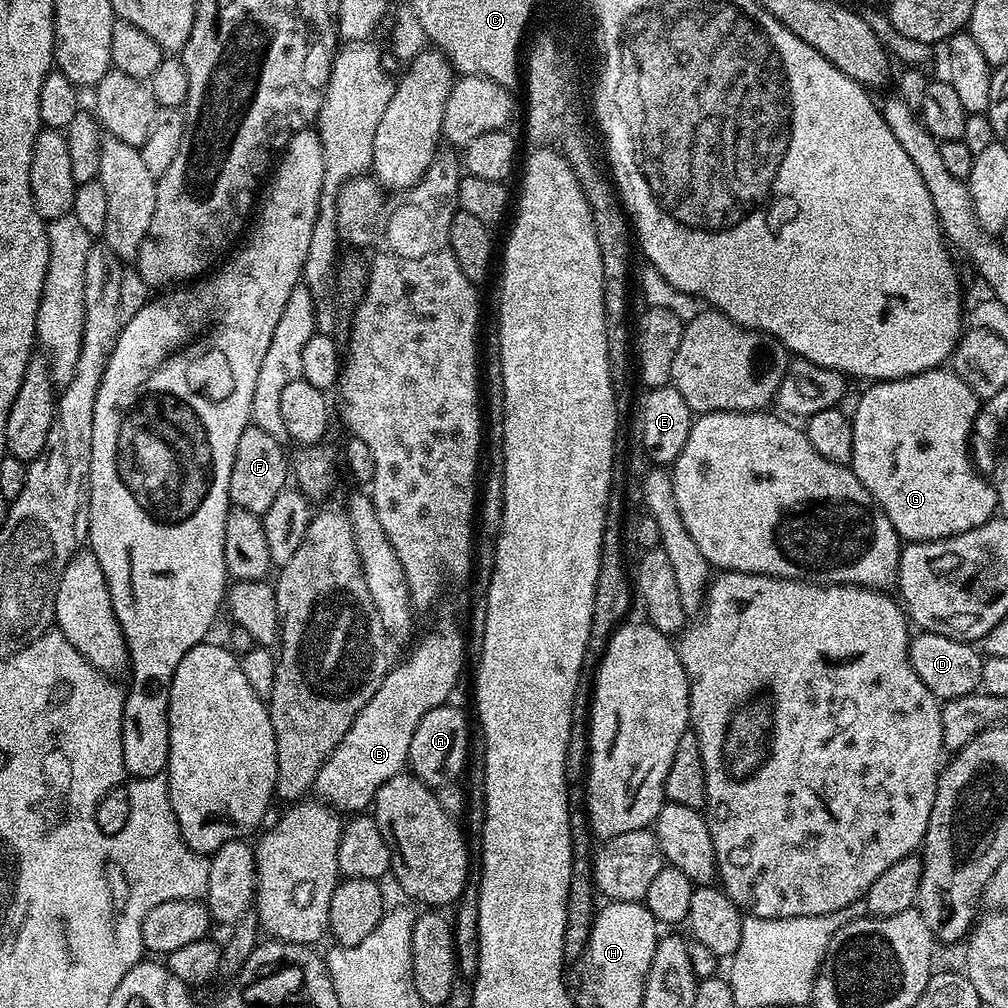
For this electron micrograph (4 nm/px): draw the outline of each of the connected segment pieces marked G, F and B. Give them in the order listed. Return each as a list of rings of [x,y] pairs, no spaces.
[[[941,366],[865,388],[850,416],[854,430],[850,467],[901,538],[908,542],[950,538],[997,515],[995,487],[976,476],[968,457],[968,435],[982,404],[960,376]]]
[[[249,422],[246,430],[242,430],[242,434],[238,437],[238,450],[234,450],[234,466],[230,466],[228,498],[231,507],[250,510],[259,517],[263,517],[264,512],[270,510],[274,498],[278,498],[278,494],[284,491],[290,480],[290,456],[289,453],[284,453],[284,447],[285,445],[281,441],[266,434],[266,430],[258,430],[258,426]]]
[[[444,616],[436,625],[432,632],[428,632],[420,640],[420,648],[416,648],[401,664],[393,663],[389,667],[388,673],[384,675],[384,681],[374,690],[374,698],[362,706],[362,710],[354,718],[350,730],[346,730],[346,738],[338,742],[338,746],[326,758],[326,762],[316,774],[314,792],[320,796],[323,803],[339,810],[341,813],[360,814],[364,808],[375,801],[378,790],[390,778],[401,775],[405,771],[410,754],[410,741],[414,739],[414,730],[418,730],[418,722],[426,718],[430,710],[440,708],[443,704],[449,703],[452,691],[456,688],[456,683],[460,680],[460,671],[464,668],[466,661],[466,636],[460,628],[451,620]]]

